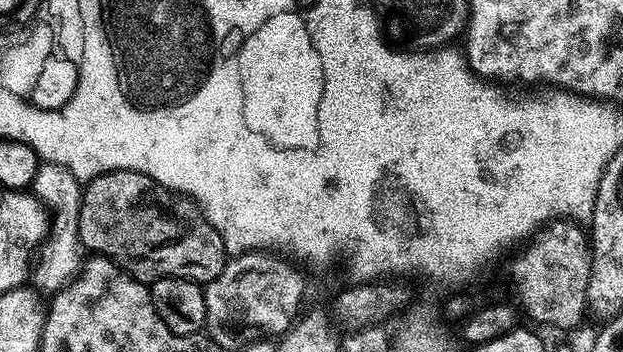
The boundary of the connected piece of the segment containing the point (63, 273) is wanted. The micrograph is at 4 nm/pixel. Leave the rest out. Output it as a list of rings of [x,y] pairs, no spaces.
[[[40,162],[37,175],[34,177],[32,190],[36,197],[43,201],[49,208],[51,220],[48,228],[47,240],[44,242],[43,248],[39,253],[39,260],[37,266],[33,271],[34,284],[40,289],[47,289],[49,293],[56,292],[65,286],[68,281],[78,273],[83,262],[82,245],[79,241],[79,217],[80,217],[80,203],[82,201],[82,186],[71,171],[55,162]]]

